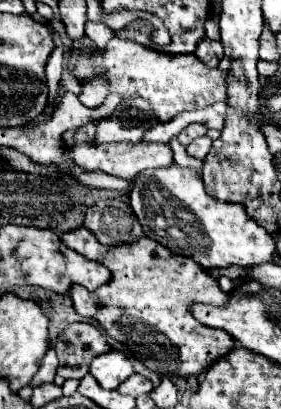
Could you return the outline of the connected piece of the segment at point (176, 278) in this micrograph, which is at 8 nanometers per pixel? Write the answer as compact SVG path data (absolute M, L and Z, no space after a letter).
M84 226L60 234L60 240L86 258L102 262L112 272L112 280L96 292L72 284L70 298L74 310L80 316L98 320L114 340L130 346L132 354L150 370L162 376L198 376L202 368L234 348L234 340L224 330L208 328L190 314L190 306L196 302L224 306L228 300L228 294L218 286L216 278L204 272L192 258L174 254L146 236L132 244L104 246Z

